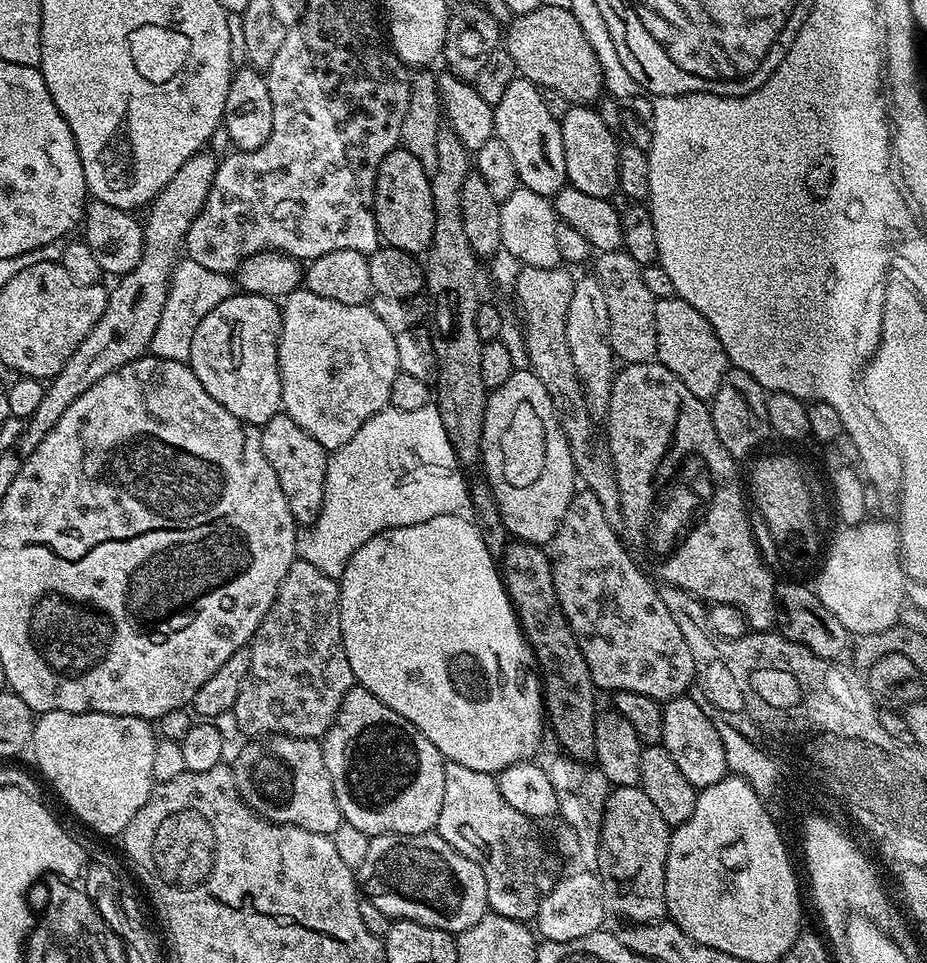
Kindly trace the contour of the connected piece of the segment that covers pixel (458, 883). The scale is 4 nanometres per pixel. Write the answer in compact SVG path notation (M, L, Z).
M435 831L409 836L387 832L384 836L371 837L364 868L368 881L365 884L363 881L363 891L387 916L416 920L443 932L459 934L471 924L477 924L489 911L482 870L470 858L458 854Z

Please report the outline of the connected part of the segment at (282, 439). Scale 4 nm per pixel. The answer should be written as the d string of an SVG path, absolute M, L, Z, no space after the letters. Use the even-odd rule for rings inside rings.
M283 410L262 425L260 441L266 462L270 462L274 474L278 474L278 486L282 486L282 494L286 494L286 506L290 506L290 514L299 525L311 526L322 510L329 453Z

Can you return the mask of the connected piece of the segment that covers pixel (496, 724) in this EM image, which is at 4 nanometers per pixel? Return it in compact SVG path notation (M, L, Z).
M453 514L451 516L435 516L426 522L418 522L401 528L388 528L378 533L370 542L366 542L350 558L344 575L339 577L340 586L340 621L342 622L342 638L346 646L346 658L350 658L350 670L355 683L374 694L390 710L402 714L438 750L444 755L445 761L470 766L470 770L499 774L512 764L527 761L536 752L544 732L546 736L546 705L542 676L538 671L536 654L532 645L524 636L524 629L520 626L520 619L516 617L516 607L508 597L508 590L504 586L504 577L498 567L497 557L490 554L486 542L482 538L479 528L467 515Z

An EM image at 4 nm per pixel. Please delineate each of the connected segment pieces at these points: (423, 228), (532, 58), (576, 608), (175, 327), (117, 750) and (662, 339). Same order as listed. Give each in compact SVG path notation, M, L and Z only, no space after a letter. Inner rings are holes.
M403 146L396 147L393 152L382 158L382 166L376 175L376 227L385 245L401 248L413 254L420 254L432 242L434 230L434 206L432 205L432 181L429 172L424 169L422 162L414 158Z
M541 6L530 14L515 17L506 28L506 47L510 58L514 58L517 73L523 79L541 89L558 90L558 94L562 94L573 105L591 105L600 100L605 91L604 68L596 57L594 48L590 44L590 38L583 32L578 18L574 16L570 8Z
M577 491L550 541L558 602L582 650L582 658L586 658L586 666L597 689L612 688L613 693L637 692L661 702L675 700L683 697L687 693L684 691L697 679L694 654L690 654L690 646L678 622L674 622L670 610L666 610L657 585L644 577L643 570L632 561L620 539L621 533L613 530L610 522L606 522L606 514L602 514L602 502L598 502L590 491Z
M191 258L181 259L173 268L171 282L168 285L166 303L162 308L162 317L151 338L149 353L163 360L186 362L189 358L191 343L198 325L216 305L220 305L228 296L233 295L234 284L225 277L225 273L212 269Z
M41 712L35 717L30 741L30 752L36 755L36 764L40 767L40 772L52 783L52 788L68 803L68 808L84 824L89 824L96 832L101 832L104 836L119 837L124 827L138 814L138 810L146 802L150 795L154 781L152 771L154 770L154 746L158 739L157 733L152 733L153 725L142 716L115 716L105 712Z
M673 296L657 300L655 320L659 363L666 365L695 397L710 400L728 372L730 361L708 319L684 299Z

